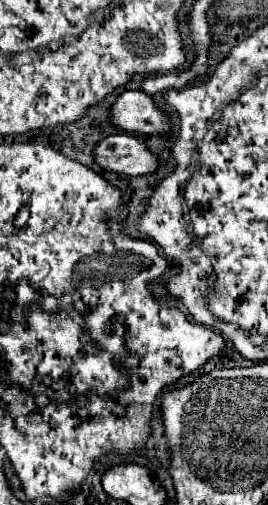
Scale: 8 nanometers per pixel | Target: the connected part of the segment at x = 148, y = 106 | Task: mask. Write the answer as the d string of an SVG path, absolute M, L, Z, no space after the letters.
M126 90L118 96L118 102L114 102L112 106L112 116L110 116L110 122L126 132L134 132L134 134L144 134L144 136L152 136L152 134L158 134L162 138L168 138L170 136L170 122L166 118L166 114L154 104L154 100L142 92L142 90Z

